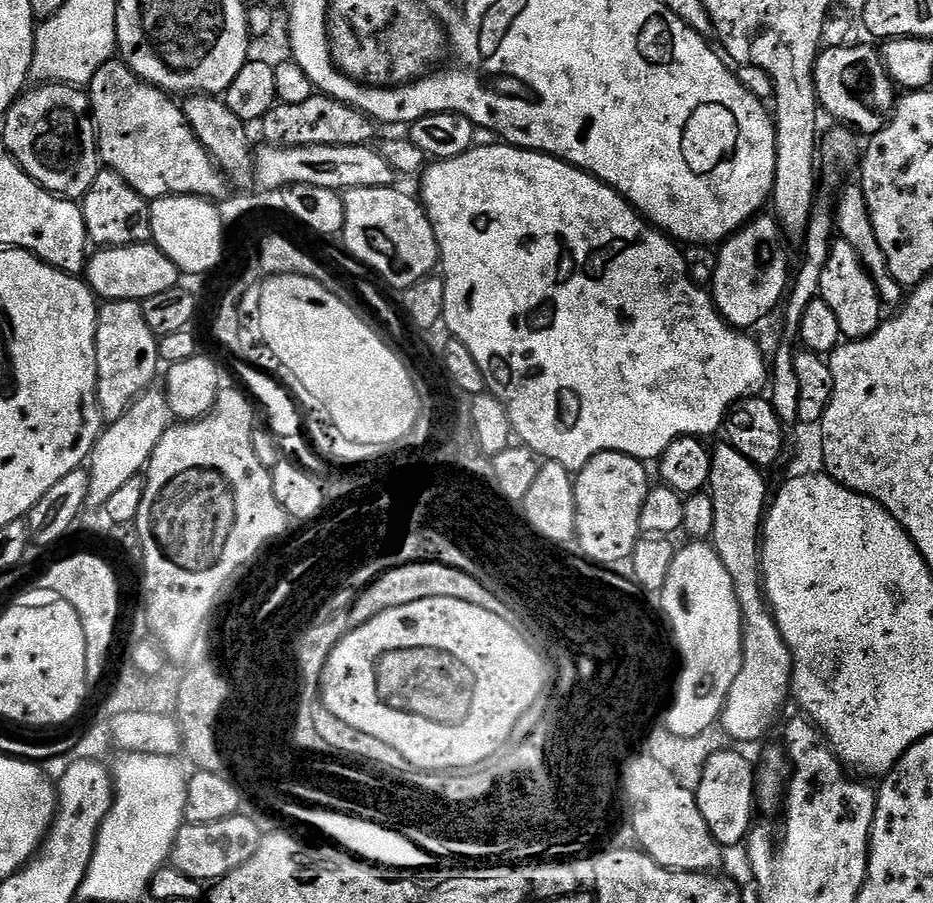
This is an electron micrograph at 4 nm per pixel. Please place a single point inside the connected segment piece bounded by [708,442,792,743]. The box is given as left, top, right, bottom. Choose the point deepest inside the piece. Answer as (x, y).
(737, 486)

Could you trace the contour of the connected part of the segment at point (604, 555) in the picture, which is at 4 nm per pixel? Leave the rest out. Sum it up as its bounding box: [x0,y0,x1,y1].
[575,452,650,564]

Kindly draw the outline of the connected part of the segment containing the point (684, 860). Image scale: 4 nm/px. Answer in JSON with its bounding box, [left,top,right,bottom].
[620,752,724,873]

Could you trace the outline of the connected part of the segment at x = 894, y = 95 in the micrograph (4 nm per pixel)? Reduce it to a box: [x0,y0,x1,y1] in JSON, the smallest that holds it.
[816,42,898,134]

